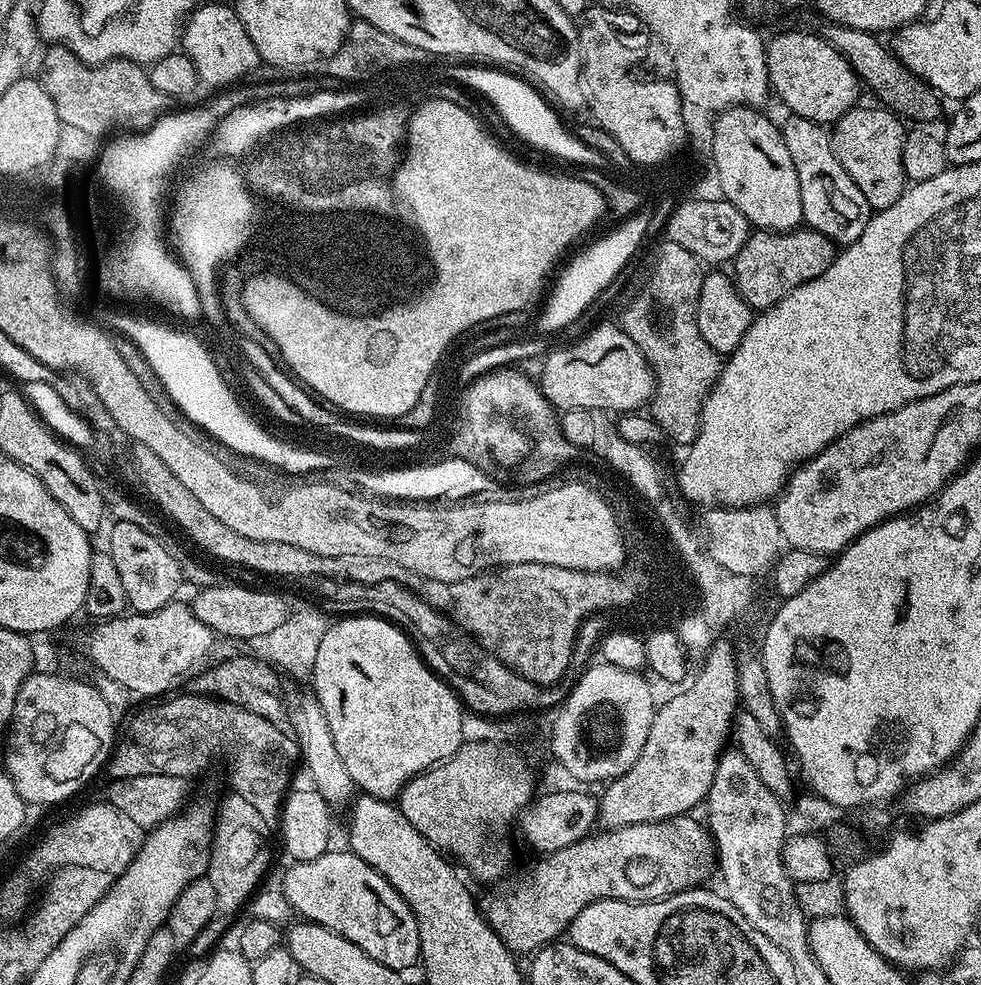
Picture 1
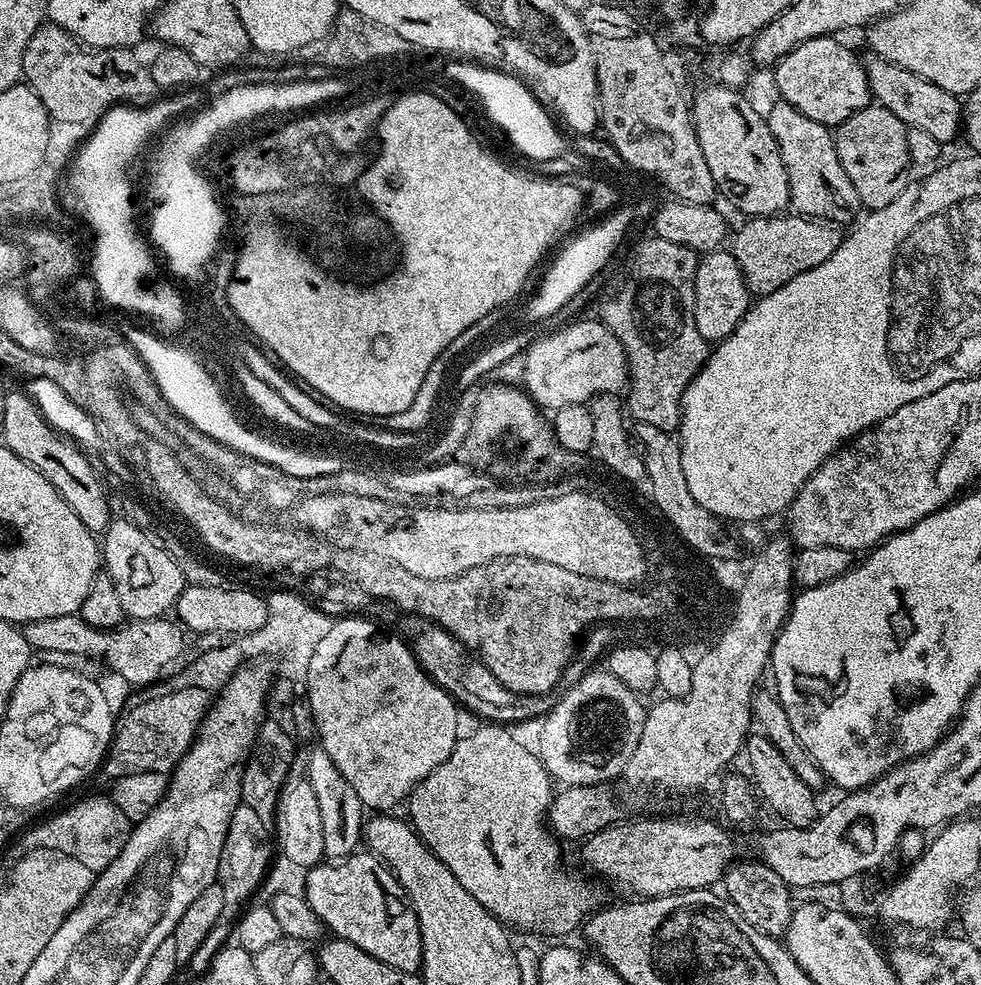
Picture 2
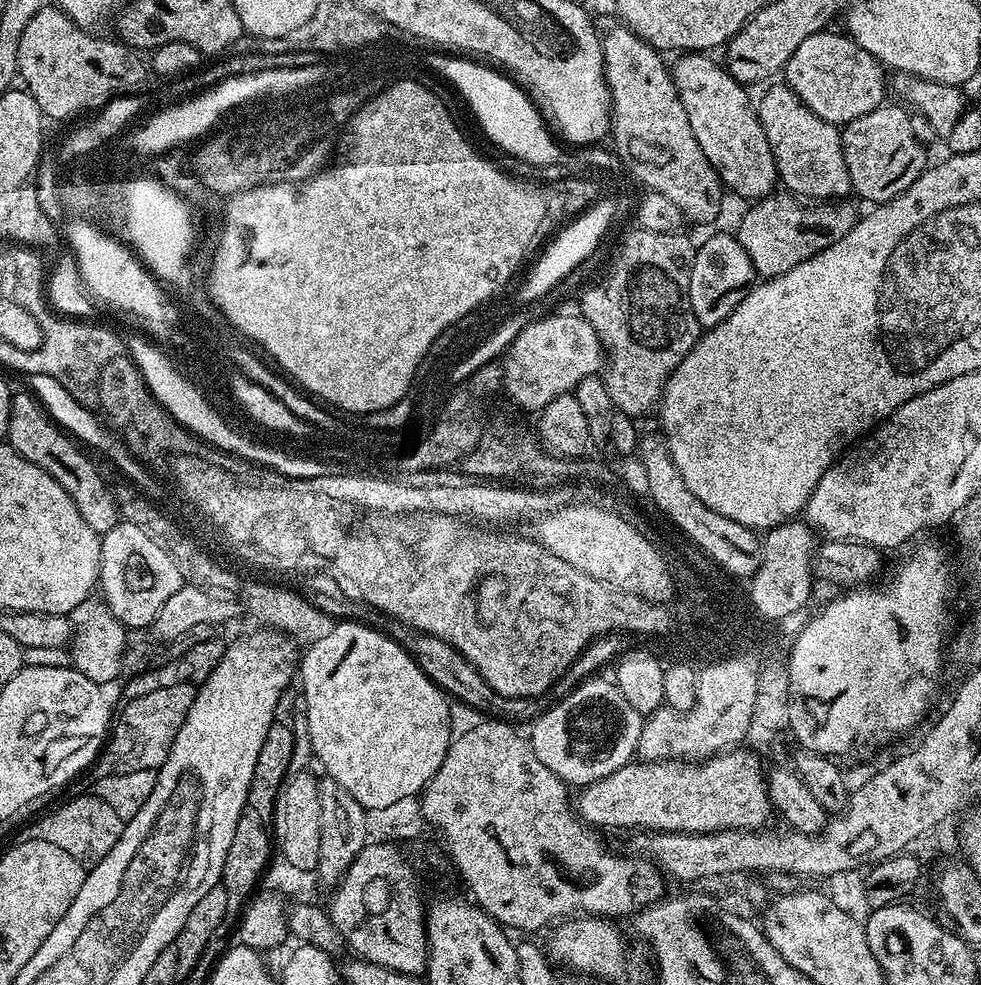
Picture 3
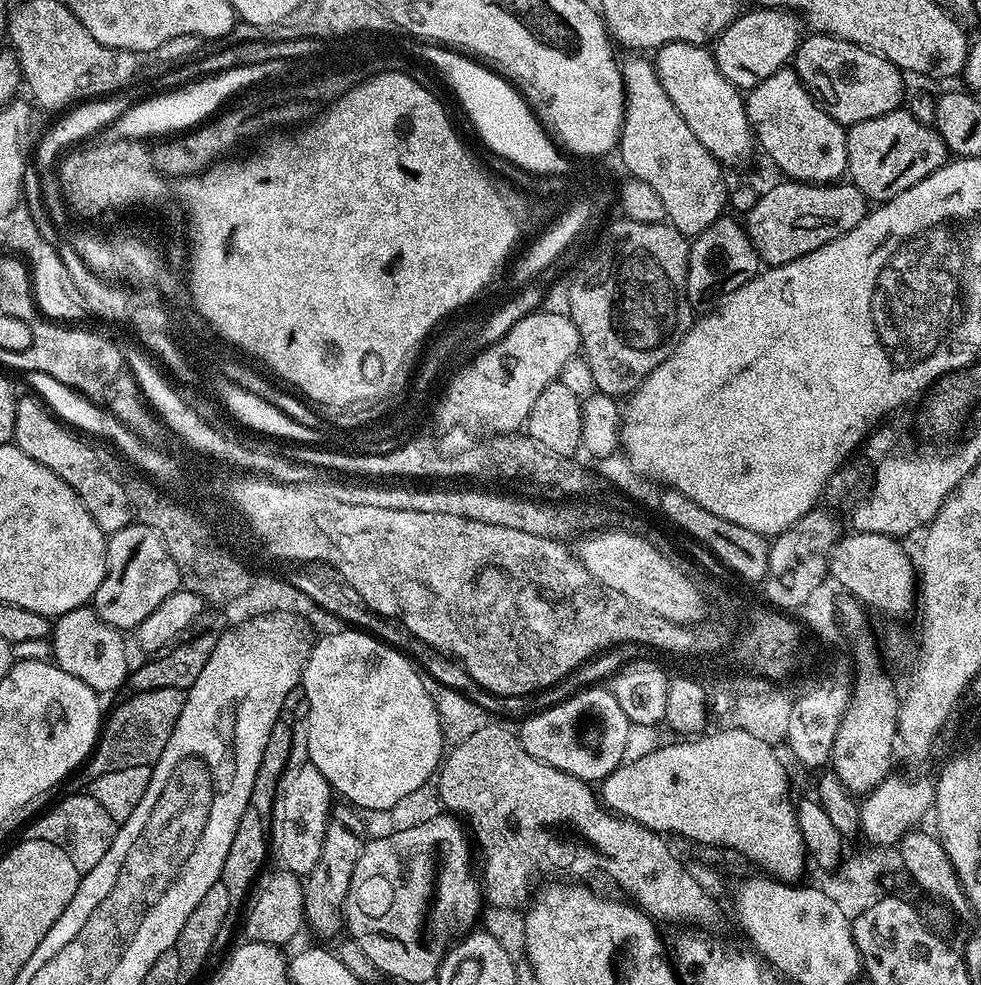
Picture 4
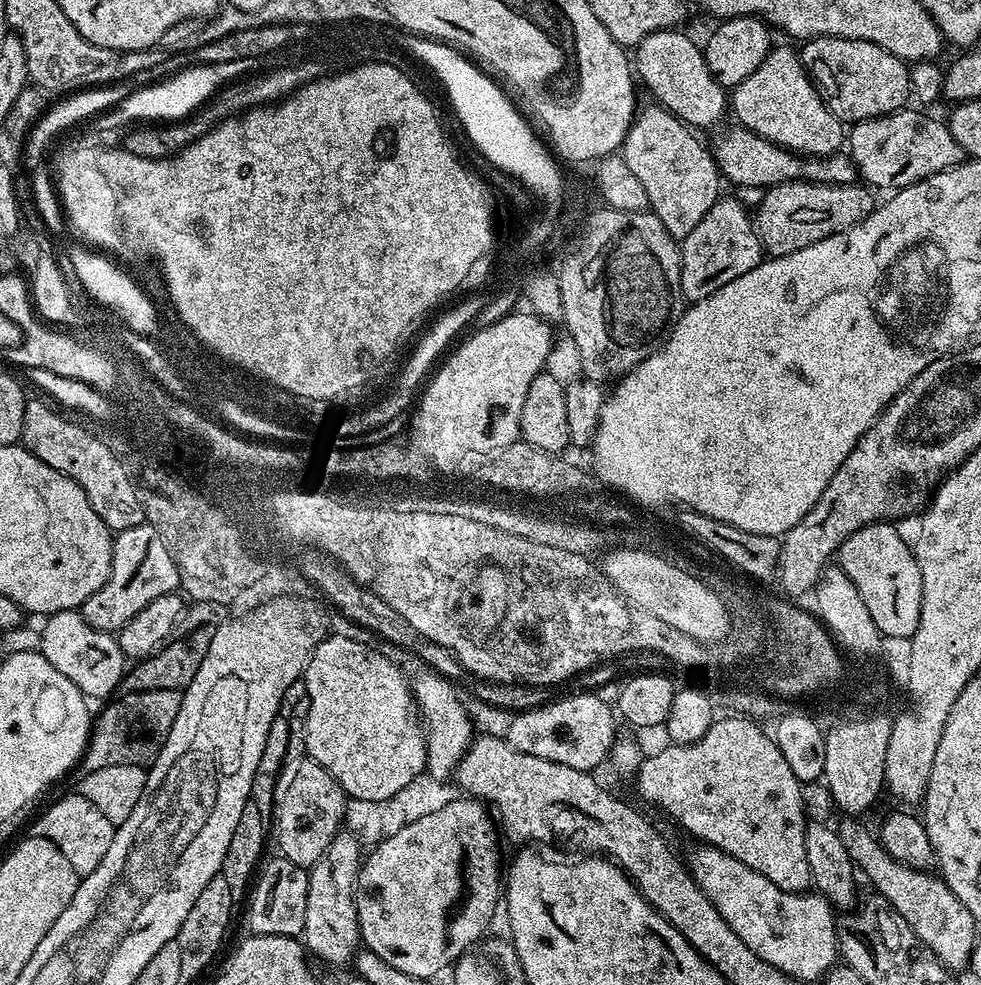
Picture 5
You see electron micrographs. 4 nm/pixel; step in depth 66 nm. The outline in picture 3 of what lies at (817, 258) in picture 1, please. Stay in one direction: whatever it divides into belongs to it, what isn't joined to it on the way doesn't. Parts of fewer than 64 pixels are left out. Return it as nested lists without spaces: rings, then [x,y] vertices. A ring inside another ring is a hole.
[[[791,194],[783,195],[763,196],[745,207],[748,209],[740,225],[734,229],[742,250],[750,254],[753,273],[760,278],[786,274],[786,270],[798,266],[798,262],[814,258],[814,254],[826,250],[838,242],[838,238],[850,234],[858,219],[858,211],[849,202],[801,202]]]

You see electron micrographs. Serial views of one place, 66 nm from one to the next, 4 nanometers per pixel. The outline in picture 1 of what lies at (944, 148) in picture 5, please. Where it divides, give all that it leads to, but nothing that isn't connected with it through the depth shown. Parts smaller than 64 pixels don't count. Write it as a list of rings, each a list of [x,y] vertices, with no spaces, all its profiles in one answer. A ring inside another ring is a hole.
[[[883,107],[851,108],[842,119],[831,125],[832,149],[842,162],[842,170],[854,178],[854,186],[862,190],[866,202],[874,210],[894,206],[906,187],[902,162],[903,142],[906,128],[901,117]]]

